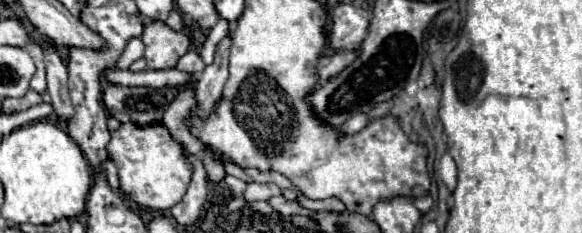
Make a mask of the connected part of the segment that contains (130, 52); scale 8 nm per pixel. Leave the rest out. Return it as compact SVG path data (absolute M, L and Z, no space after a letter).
M138 37L136 39L130 39L128 41L128 47L124 49L124 53L120 55L120 59L118 59L118 63L116 63L116 67L120 67L120 69L128 69L136 59L140 59L144 55L144 43Z

